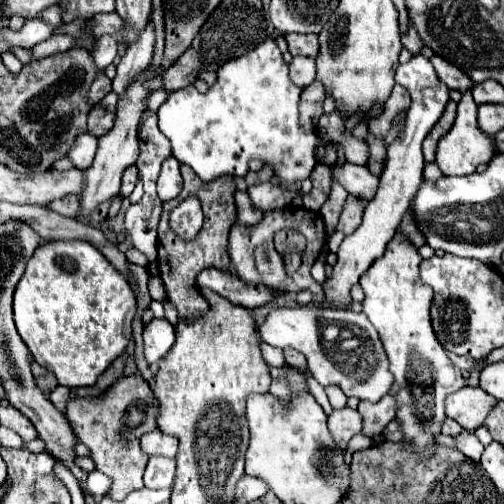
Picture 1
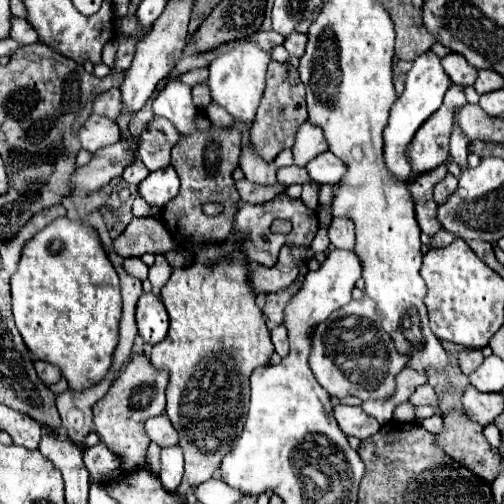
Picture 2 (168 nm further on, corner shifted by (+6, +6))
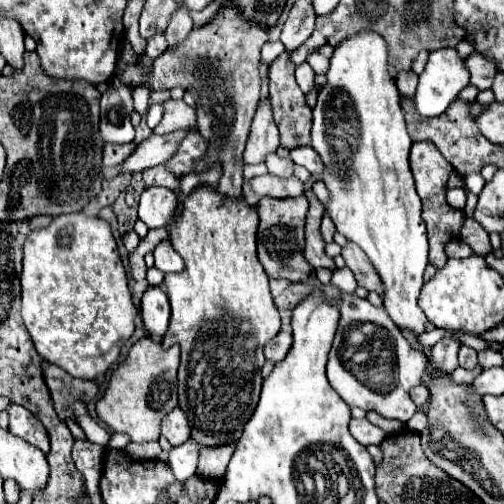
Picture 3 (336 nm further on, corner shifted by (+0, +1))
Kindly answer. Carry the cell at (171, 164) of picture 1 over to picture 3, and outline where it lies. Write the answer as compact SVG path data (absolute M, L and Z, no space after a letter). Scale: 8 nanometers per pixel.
M150 187L142 193L138 205L138 217L150 229L164 227L176 211L176 195L164 187Z

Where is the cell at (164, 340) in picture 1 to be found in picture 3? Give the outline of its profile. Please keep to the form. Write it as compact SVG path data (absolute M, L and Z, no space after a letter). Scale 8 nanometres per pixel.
M160 285L148 287L142 295L140 311L142 311L142 323L144 323L146 331L154 339L160 341L164 337L164 333L168 329L168 321L170 321L170 303L168 303L166 291Z

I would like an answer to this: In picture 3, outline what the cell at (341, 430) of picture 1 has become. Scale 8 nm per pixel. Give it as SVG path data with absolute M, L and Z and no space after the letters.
M352 419L350 433L362 445L380 445L386 439L386 433L380 427L372 425L368 419Z

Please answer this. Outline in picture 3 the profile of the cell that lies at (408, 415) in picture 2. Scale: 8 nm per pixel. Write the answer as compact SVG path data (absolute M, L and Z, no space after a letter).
M480 364L477 365L476 369L474 370L465 370L461 367L455 369L455 377L453 381L456 384L461 383L470 383L472 382L480 373L483 371L483 368Z

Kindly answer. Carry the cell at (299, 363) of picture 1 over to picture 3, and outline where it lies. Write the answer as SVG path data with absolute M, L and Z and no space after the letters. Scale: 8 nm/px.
M278 333L266 347L264 347L264 355L268 361L276 363L276 361L282 361L288 353L292 345L292 335L290 333Z

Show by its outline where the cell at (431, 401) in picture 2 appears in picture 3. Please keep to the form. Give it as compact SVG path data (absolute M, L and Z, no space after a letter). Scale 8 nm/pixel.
M426 385L414 387L414 389L410 391L410 397L412 397L412 401L416 403L416 407L424 407L426 401L428 401L428 389L426 389Z

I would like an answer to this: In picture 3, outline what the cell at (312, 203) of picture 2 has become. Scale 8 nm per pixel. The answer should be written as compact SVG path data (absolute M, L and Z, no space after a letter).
M306 189L304 195L308 197L308 203L310 203L308 217L306 217L306 249L304 249L304 255L312 267L316 267L316 269L326 267L326 269L334 271L336 265L326 255L326 251L324 251L326 241L320 235L320 219L324 215L324 205L318 201L318 197L312 189Z

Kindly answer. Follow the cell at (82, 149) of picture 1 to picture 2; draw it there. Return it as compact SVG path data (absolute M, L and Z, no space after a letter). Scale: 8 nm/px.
M92 114L80 128L80 146L88 152L96 152L118 140L120 140L120 130L114 124L114 120L106 116Z

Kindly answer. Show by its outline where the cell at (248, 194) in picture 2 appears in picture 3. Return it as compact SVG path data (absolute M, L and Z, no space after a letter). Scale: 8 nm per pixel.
M266 173L266 175L260 175L260 177L254 177L250 181L250 187L254 189L254 193L258 193L260 197L268 195L268 197L278 197L278 199L284 199L284 197L298 197L304 193L304 183L298 181L298 177L276 177L272 173Z

